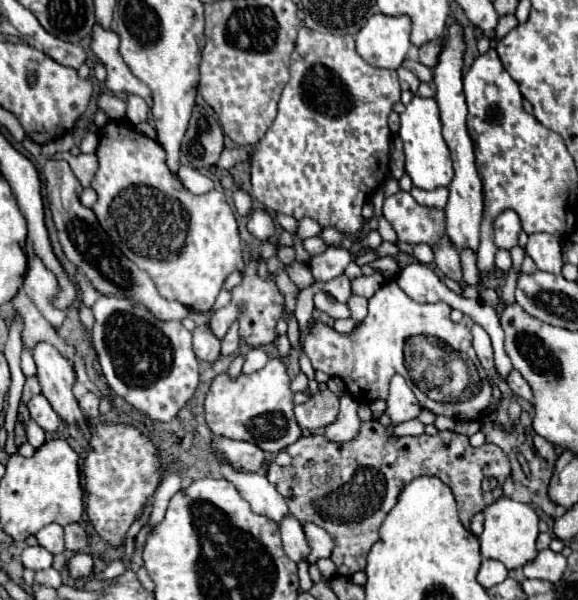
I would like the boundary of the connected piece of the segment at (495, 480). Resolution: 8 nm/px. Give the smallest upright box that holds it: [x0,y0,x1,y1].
[269,421,511,577]

